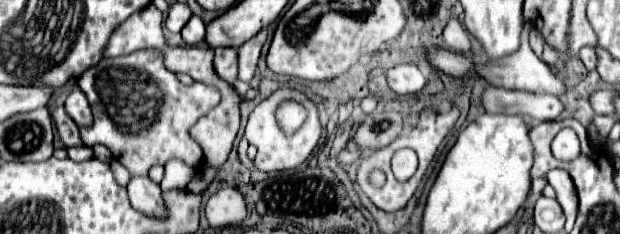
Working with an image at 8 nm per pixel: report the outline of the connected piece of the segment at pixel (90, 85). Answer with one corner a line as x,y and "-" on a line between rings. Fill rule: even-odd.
137,50
127,56
103,58
97,66
81,74
79,88
85,92
95,118
93,126
81,128
83,144
107,146
131,176
147,176
151,166
165,166
171,158
179,158
193,168
203,164
201,146
191,140
189,128
219,104
221,94
197,82
183,86
165,68
159,50

